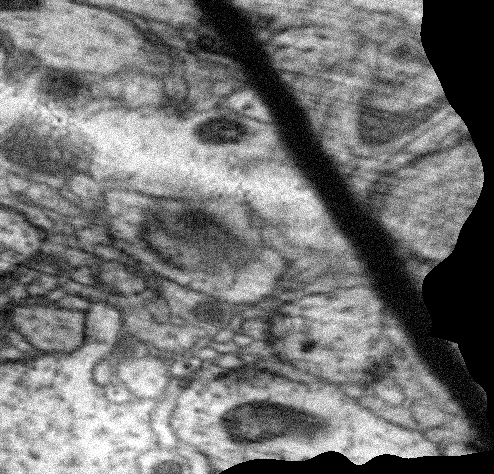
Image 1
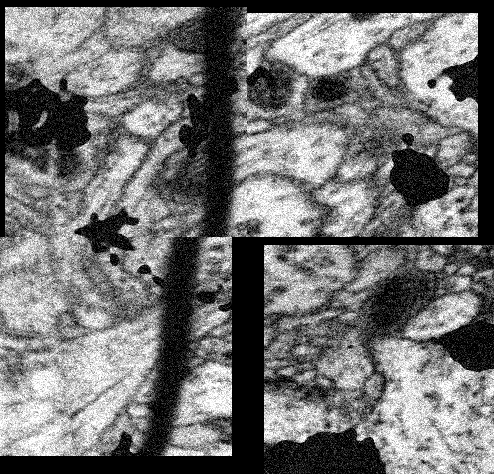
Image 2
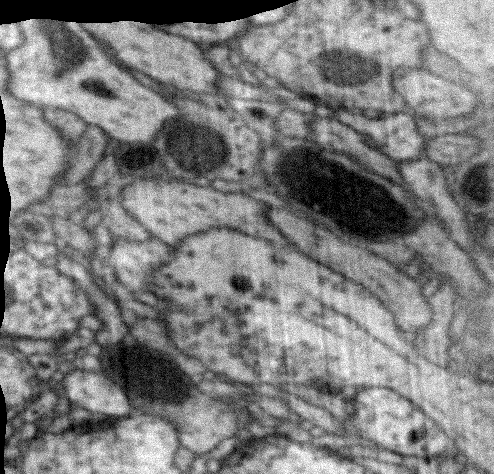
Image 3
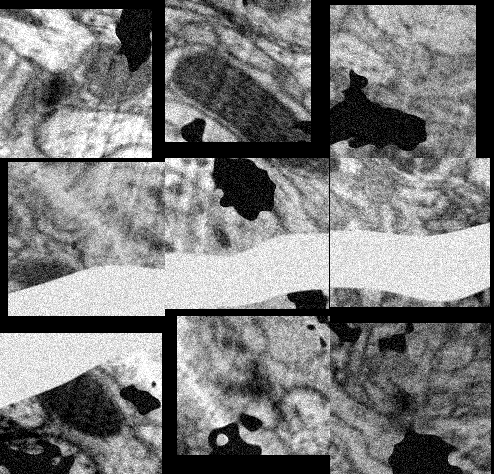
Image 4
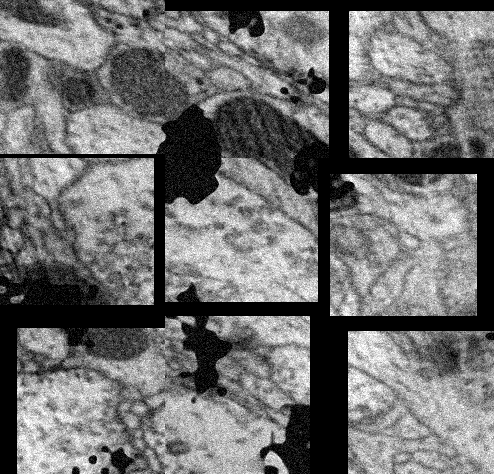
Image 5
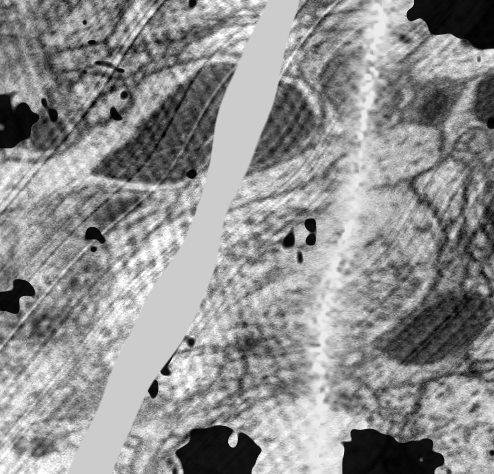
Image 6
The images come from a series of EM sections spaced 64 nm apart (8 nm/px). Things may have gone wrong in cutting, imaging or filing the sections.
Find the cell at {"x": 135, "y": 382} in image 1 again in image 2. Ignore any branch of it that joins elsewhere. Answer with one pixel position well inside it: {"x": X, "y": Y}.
{"x": 347, "y": 361}

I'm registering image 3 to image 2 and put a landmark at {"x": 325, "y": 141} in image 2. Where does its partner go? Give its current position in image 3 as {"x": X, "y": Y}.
{"x": 160, "y": 208}

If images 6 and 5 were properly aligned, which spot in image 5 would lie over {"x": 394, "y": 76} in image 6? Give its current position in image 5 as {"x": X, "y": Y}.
{"x": 112, "y": 55}

